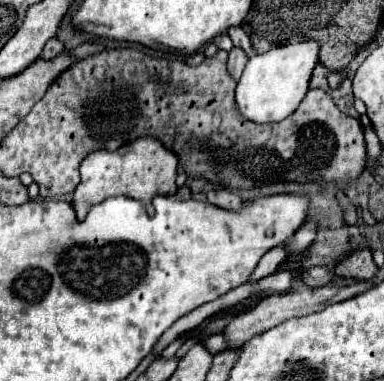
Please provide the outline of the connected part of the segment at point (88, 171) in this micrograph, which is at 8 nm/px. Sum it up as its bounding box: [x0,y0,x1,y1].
[72,138,178,220]

